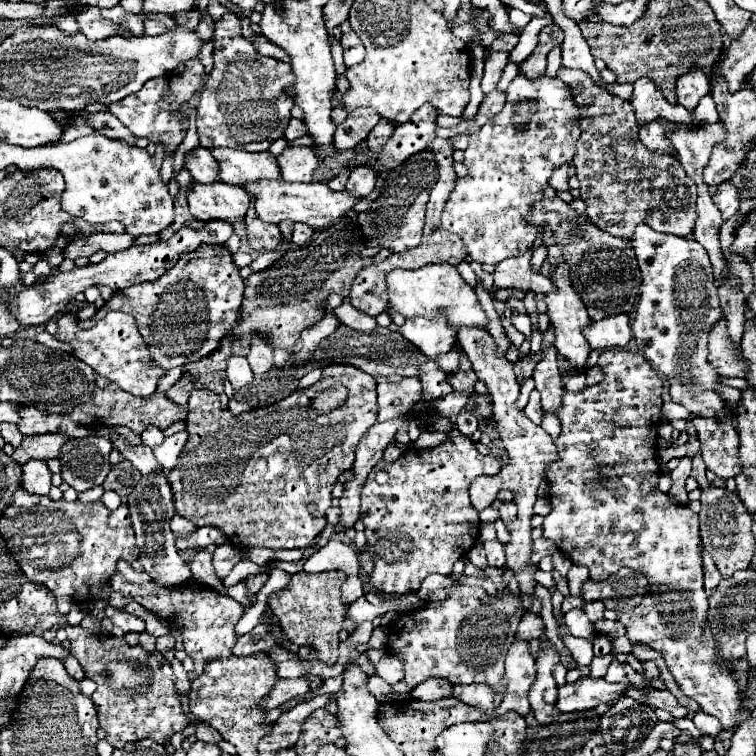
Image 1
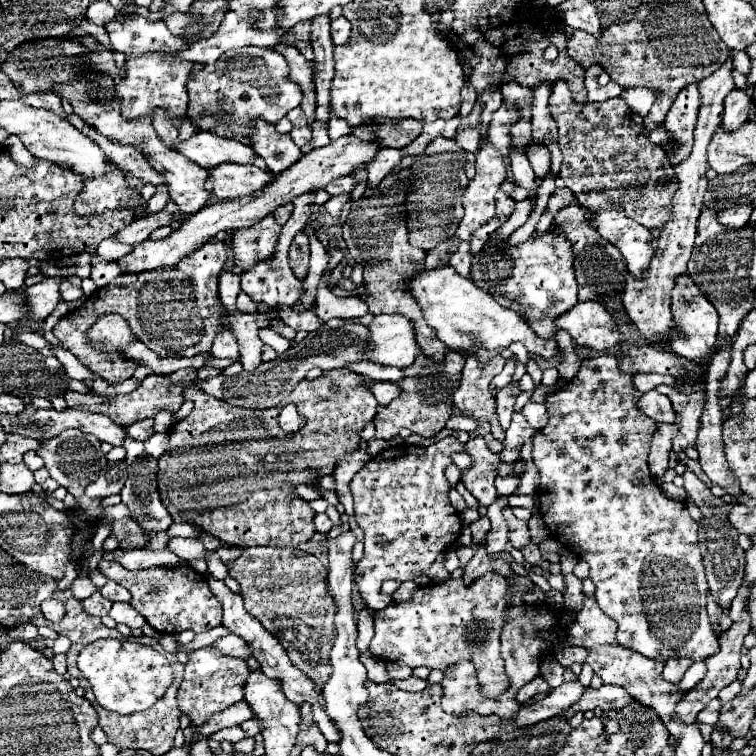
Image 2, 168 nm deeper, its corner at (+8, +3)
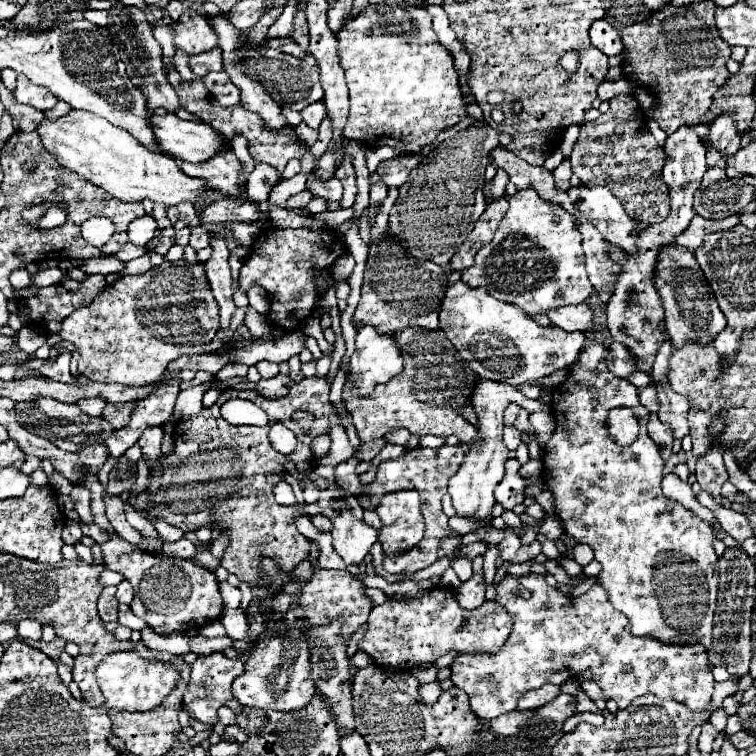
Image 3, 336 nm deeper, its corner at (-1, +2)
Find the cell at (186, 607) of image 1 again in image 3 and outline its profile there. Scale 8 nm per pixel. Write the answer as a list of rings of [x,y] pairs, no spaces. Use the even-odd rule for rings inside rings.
[[[93,473],[85,477],[85,485],[91,491],[91,513],[93,523],[109,535],[109,541],[101,543],[105,567],[111,571],[119,571],[127,581],[131,581],[135,589],[135,599],[131,609],[137,617],[143,617],[147,627],[151,627],[159,635],[171,633],[187,633],[201,629],[203,625],[211,623],[223,611],[223,599],[219,593],[219,583],[213,571],[199,567],[193,559],[175,559],[167,555],[155,555],[141,551],[133,545],[127,545],[113,533],[109,519],[105,517],[105,503],[103,503],[103,485],[99,483]]]

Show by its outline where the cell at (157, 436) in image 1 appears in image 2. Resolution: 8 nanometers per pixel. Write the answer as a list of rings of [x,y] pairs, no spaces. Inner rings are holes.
[[[158,412],[158,414],[154,416],[154,426],[152,426],[152,430],[154,430],[154,432],[166,432],[166,430],[170,428],[170,424],[172,424],[170,412]]]

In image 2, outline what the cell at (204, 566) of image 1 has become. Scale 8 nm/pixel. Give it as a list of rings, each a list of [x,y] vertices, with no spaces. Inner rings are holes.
[[[204,574],[208,586],[212,588],[212,594],[220,600],[222,604],[222,612],[224,612],[224,618],[222,618],[222,624],[226,628],[230,628],[234,634],[242,636],[250,648],[252,648],[252,654],[254,658],[262,664],[262,672],[268,676],[268,678],[274,678],[274,680],[280,680],[280,686],[284,690],[284,694],[288,696],[288,700],[292,702],[308,702],[312,706],[312,712],[314,712],[314,722],[318,724],[320,732],[324,734],[324,738],[328,742],[338,742],[340,740],[340,732],[336,730],[336,726],[330,722],[330,718],[326,716],[324,712],[324,698],[320,692],[314,690],[314,684],[312,680],[308,680],[308,676],[304,676],[304,672],[300,672],[290,660],[288,660],[288,654],[284,652],[284,648],[280,648],[280,642],[268,632],[262,628],[262,624],[254,618],[254,616],[248,616],[246,608],[244,608],[244,600],[240,600],[240,594],[234,594],[222,580],[216,580],[212,574]]]

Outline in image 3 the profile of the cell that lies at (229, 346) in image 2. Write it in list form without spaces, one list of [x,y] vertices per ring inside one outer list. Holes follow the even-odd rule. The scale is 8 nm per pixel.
[[[217,233],[211,235],[211,243],[209,247],[213,249],[211,257],[205,261],[205,273],[207,273],[207,279],[211,283],[211,289],[213,289],[213,295],[215,295],[215,301],[219,303],[219,309],[221,309],[221,329],[229,327],[229,321],[231,321],[231,315],[235,313],[235,303],[233,303],[233,289],[231,289],[231,269],[227,265],[227,257],[229,257],[229,249],[227,249],[227,243],[223,237],[219,237]]]

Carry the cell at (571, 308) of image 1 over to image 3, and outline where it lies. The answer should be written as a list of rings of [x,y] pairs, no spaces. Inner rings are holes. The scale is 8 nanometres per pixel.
[[[519,189],[513,195],[505,193],[505,199],[509,201],[505,217],[501,219],[493,239],[487,245],[483,245],[483,249],[477,251],[475,263],[463,271],[461,281],[465,281],[469,287],[485,287],[495,299],[513,303],[529,315],[545,313],[551,307],[577,305],[589,299],[593,293],[593,285],[589,285],[589,277],[585,273],[585,253],[581,247],[581,233],[575,229],[573,217],[561,207],[545,203],[535,189]]]

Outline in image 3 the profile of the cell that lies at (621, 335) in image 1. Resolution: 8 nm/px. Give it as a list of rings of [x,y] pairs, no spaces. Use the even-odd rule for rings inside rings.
[[[581,303],[581,305],[567,305],[549,309],[547,317],[551,323],[565,331],[591,331],[593,329],[593,311]]]

